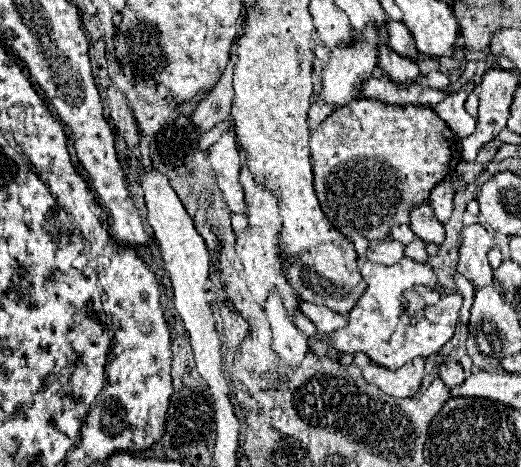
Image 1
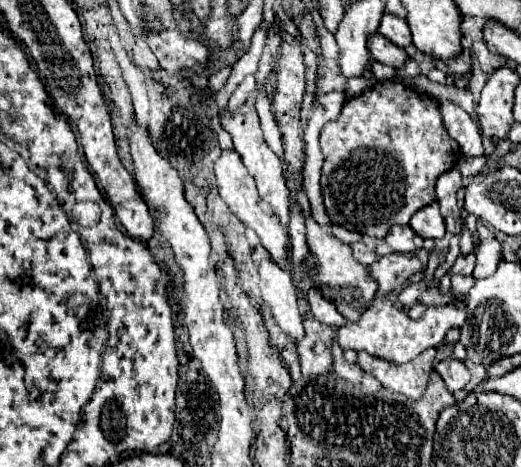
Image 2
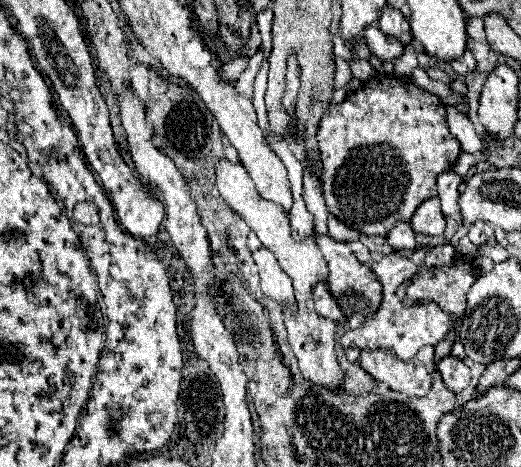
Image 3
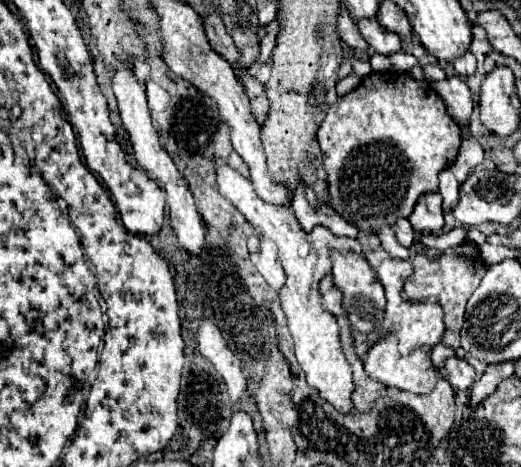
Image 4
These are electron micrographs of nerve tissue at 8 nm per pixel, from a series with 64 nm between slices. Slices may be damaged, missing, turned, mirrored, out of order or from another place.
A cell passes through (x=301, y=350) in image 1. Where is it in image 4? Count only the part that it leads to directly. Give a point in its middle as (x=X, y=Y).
(x=266, y=259)

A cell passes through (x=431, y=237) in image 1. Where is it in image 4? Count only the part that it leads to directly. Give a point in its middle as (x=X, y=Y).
(x=427, y=217)

